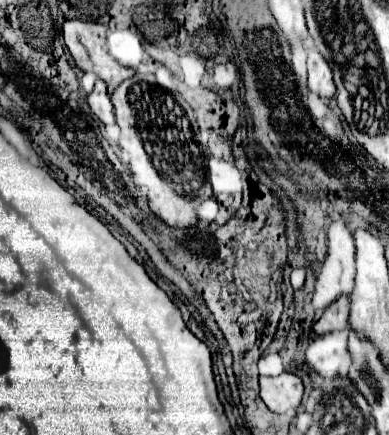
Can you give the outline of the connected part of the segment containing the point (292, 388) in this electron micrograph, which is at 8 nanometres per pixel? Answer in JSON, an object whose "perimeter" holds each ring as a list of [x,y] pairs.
{"perimeter":[[[283,372],[275,378],[261,376],[261,400],[267,404],[271,412],[285,414],[299,408],[303,398],[303,382],[299,376],[291,372]]]}

